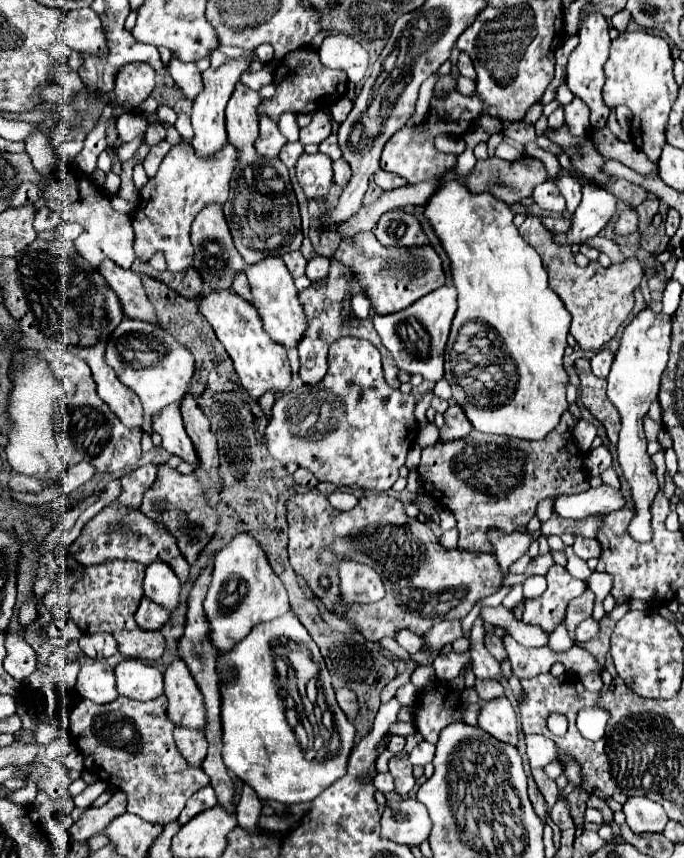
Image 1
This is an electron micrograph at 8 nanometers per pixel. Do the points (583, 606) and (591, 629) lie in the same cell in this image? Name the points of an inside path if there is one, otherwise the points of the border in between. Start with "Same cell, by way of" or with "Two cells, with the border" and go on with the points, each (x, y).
Two cells, with the border (574, 640), (577, 627), (579, 627), (579, 625), (585, 619), (588, 619), (591, 616)

